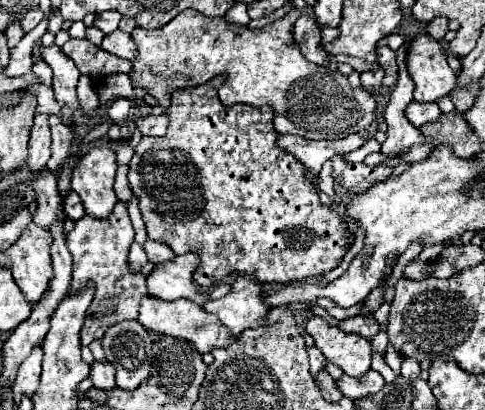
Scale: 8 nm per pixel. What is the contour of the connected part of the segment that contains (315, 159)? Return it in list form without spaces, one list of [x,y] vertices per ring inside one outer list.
[[[360,133],[348,135],[346,139],[338,139],[338,141],[328,141],[328,139],[312,141],[300,135],[278,135],[278,147],[294,155],[304,167],[312,169],[314,173],[320,173],[326,159],[334,155],[342,155],[346,151],[354,151],[364,143],[366,139]]]

